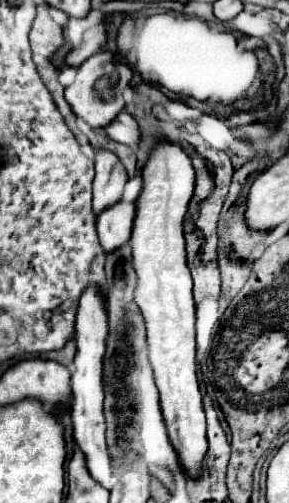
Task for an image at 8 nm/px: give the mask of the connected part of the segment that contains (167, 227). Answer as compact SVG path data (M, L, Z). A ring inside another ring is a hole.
M168 139L156 141L152 147L152 155L148 163L142 167L142 191L134 201L134 225L132 225L132 267L136 267L136 303L144 315L146 331L148 331L148 347L150 347L150 365L154 369L156 387L160 391L160 409L164 413L168 439L178 453L180 465L192 475L198 477L204 453L208 449L206 443L206 419L202 409L202 395L196 377L196 341L194 341L194 299L192 299L192 277L186 265L186 243L184 243L184 215L188 213L188 203L192 201L196 187L196 171L192 161L182 151L180 145L170 143Z

